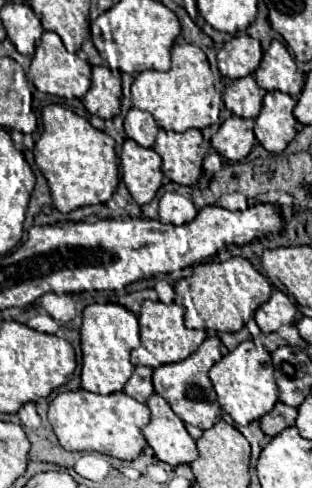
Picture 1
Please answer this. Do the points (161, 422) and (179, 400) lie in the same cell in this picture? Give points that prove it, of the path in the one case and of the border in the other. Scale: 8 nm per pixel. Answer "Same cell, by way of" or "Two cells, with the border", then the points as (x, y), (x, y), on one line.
Two cells, with the border (155, 393), (162, 396), (170, 404), (174, 414), (182, 422), (185, 422), (185, 425), (191, 424), (203, 431)

